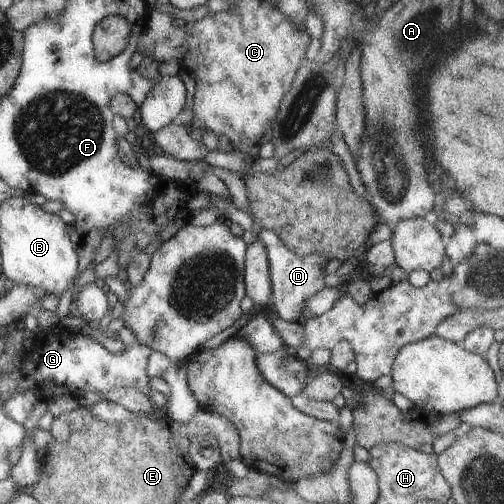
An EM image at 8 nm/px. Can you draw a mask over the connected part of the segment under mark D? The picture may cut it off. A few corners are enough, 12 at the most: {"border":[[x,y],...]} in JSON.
{"border":[[273,231],[265,247],[270,308],[303,322],[303,303],[325,288],[319,253],[296,255]]}

